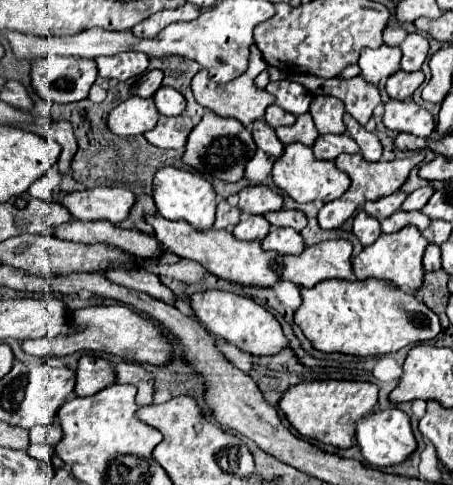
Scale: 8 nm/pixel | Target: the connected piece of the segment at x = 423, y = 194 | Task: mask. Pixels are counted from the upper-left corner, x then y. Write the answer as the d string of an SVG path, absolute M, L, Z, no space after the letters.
M420 187L420 189L416 189L416 191L412 191L408 197L406 197L406 201L404 201L404 205L402 205L402 209L404 211L414 211L414 209L422 209L426 203L428 203L428 199L430 199L430 195L434 193L434 187Z

